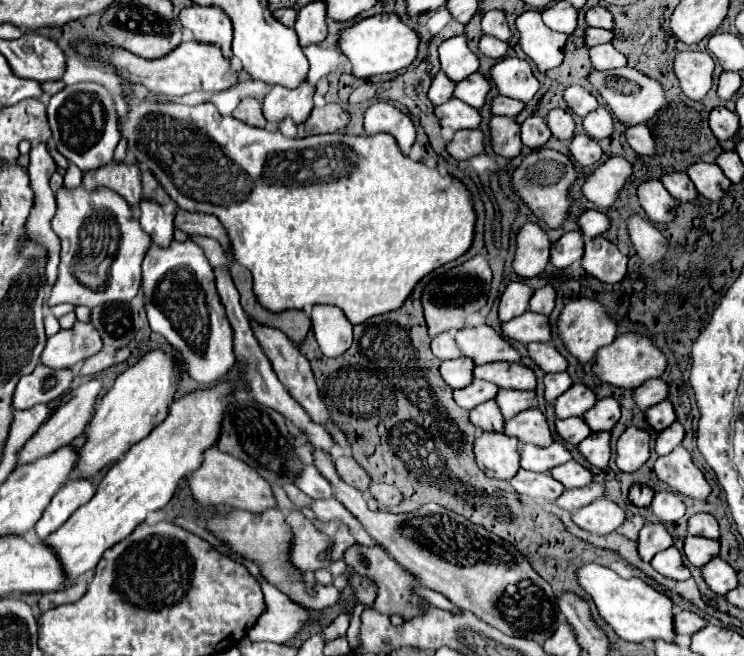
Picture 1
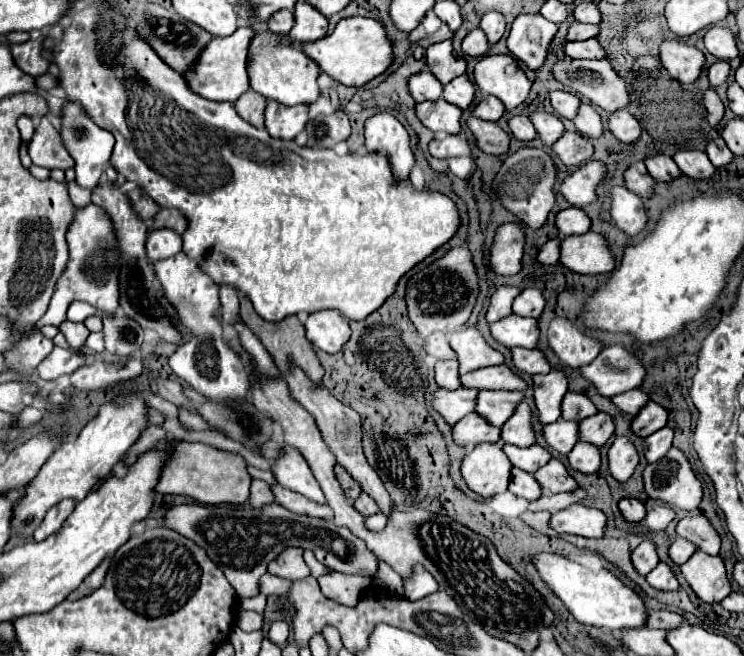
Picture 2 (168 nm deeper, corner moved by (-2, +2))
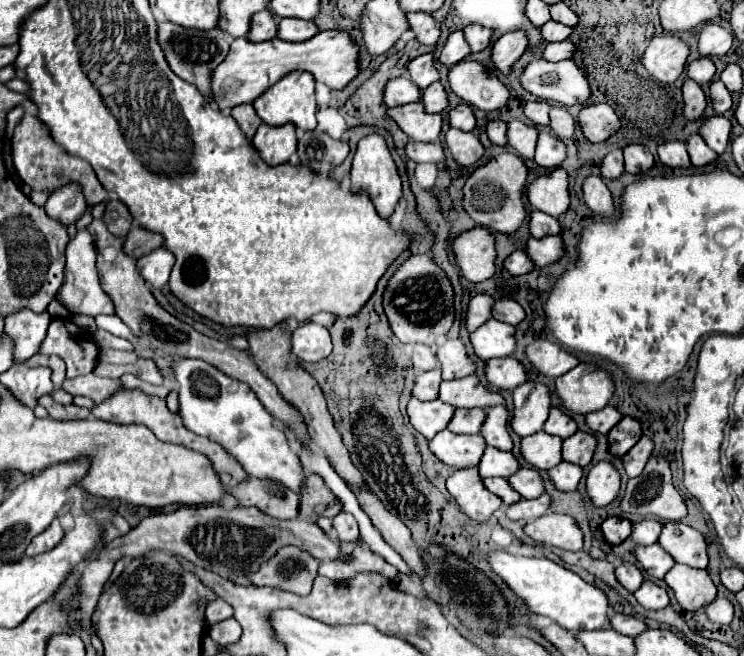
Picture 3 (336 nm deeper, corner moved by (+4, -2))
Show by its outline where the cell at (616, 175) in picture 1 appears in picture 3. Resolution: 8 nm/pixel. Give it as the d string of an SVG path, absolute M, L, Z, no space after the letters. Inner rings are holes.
M556 168L548 174L538 176L530 186L526 186L526 200L536 210L558 218L570 206L568 194L568 174L562 168Z

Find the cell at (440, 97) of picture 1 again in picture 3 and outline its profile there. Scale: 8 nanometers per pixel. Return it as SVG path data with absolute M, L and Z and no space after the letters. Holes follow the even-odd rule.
M400 76L400 78L390 80L384 86L384 104L388 108L392 108L392 106L418 102L420 94L422 94L420 88L416 88L416 84L412 84L412 80L408 76Z

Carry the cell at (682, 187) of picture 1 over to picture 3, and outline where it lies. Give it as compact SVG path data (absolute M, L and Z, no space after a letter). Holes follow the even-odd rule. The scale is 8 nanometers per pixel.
M630 144L624 148L624 168L630 174L644 174L654 166L654 158L646 146Z

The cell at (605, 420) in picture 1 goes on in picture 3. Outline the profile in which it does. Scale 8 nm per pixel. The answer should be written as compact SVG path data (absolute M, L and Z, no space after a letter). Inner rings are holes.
M578 430L574 436L562 442L562 460L584 468L590 464L594 448L596 448L596 438L592 434Z

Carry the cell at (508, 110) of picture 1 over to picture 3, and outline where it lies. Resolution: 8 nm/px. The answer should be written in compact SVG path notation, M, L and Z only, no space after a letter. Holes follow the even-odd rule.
M460 104L448 112L448 120L452 128L460 128L462 132L472 132L476 126L476 118L468 104Z

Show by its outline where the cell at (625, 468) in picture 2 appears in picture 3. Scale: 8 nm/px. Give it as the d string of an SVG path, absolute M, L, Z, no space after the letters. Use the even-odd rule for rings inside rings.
M598 462L586 476L586 494L596 508L608 506L620 490L620 474L608 462Z

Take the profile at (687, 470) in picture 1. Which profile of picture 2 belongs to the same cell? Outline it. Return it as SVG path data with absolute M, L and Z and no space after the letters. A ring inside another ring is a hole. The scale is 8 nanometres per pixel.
M670 448L664 458L646 466L644 486L650 498L682 510L698 510L704 494L702 482L678 448Z

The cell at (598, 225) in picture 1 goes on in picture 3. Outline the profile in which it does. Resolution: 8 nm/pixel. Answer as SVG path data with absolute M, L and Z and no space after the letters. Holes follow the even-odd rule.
M532 210L530 212L530 220L528 220L528 230L534 238L544 238L544 236L554 236L560 232L560 224L556 218L544 214L544 212L538 212L538 210Z

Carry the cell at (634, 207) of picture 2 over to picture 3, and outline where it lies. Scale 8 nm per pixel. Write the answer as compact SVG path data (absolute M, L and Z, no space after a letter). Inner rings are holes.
M588 176L584 180L584 186L582 186L582 194L584 194L584 202L586 206L594 212L594 214L600 214L600 216L608 216L608 218L614 218L618 214L618 210L614 208L612 204L612 196L610 196L610 190L606 188L604 180L600 176Z

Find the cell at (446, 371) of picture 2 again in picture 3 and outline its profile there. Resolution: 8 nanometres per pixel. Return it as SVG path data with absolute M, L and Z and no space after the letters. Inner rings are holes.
M440 368L422 372L422 374L416 376L416 382L414 382L414 388L412 388L412 396L418 398L418 400L436 400L440 382L442 382Z

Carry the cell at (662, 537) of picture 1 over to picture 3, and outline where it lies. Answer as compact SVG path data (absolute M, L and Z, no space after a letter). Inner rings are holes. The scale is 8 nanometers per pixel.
M622 564L616 568L616 580L628 590L628 592L636 592L642 584L642 572L638 566L634 564Z

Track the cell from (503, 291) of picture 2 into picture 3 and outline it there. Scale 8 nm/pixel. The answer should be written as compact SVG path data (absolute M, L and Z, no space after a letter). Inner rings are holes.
M476 294L468 302L468 308L466 308L466 330L468 332L474 332L490 318L492 304L494 304L494 298L486 296L486 294Z

